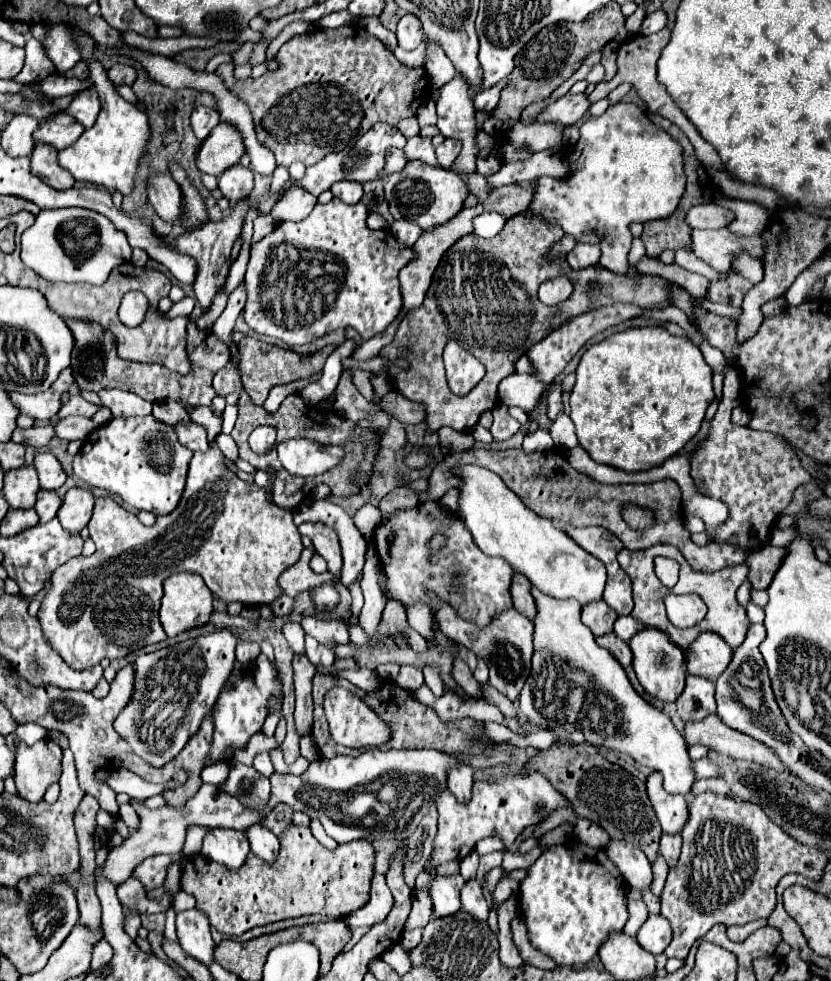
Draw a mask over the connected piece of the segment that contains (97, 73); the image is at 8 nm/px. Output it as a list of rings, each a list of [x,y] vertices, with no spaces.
[[[66,24],[66,26],[72,32],[72,38],[82,52],[82,60],[90,66],[92,88],[100,96],[102,112],[92,128],[84,130],[84,134],[70,148],[66,148],[58,154],[58,162],[66,170],[70,170],[70,174],[76,180],[92,182],[92,184],[110,188],[111,191],[122,192],[126,196],[134,190],[134,178],[136,178],[136,172],[140,166],[140,158],[146,156],[148,148],[150,148],[152,132],[150,132],[148,116],[118,94],[116,86],[108,78],[108,70],[96,56],[96,42],[92,40],[92,36],[86,34],[84,30],[80,30],[78,26],[70,26],[70,24]]]

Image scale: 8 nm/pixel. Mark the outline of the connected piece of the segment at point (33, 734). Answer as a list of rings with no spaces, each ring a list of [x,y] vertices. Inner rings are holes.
[[[20,724],[16,728],[16,734],[20,736],[22,742],[26,744],[36,744],[38,740],[46,738],[46,730],[42,726],[36,726],[36,724]]]

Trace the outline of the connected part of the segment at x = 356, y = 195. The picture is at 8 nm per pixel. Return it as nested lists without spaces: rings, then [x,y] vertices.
[[[336,182],[330,190],[346,204],[356,204],[362,198],[362,184],[358,182]]]

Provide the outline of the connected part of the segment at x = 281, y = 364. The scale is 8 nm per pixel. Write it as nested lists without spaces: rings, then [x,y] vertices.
[[[246,336],[246,338],[242,338],[238,342],[238,350],[240,350],[240,376],[242,376],[244,390],[250,394],[252,402],[260,406],[264,402],[264,398],[268,396],[272,386],[288,384],[288,382],[294,382],[294,380],[300,380],[300,378],[310,378],[314,372],[320,372],[322,366],[324,366],[324,360],[328,358],[328,354],[334,348],[336,346],[330,344],[330,346],[324,346],[322,350],[318,350],[318,352],[312,352],[312,354],[298,354],[294,350],[272,346],[272,344],[266,344],[262,340],[256,340],[252,336]]]

